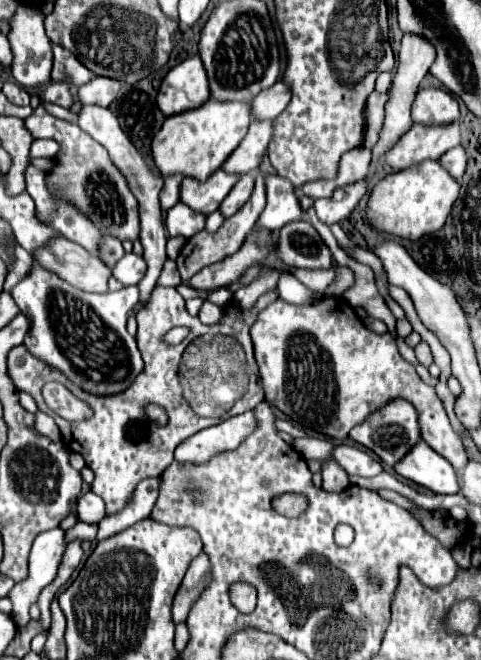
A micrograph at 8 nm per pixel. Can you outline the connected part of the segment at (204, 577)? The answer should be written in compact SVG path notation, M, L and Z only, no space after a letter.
M202 551L188 567L184 581L174 597L174 607L172 607L172 615L174 615L174 623L182 623L186 621L194 601L198 601L198 597L206 591L206 587L212 581L212 573L210 573L210 559L208 555Z

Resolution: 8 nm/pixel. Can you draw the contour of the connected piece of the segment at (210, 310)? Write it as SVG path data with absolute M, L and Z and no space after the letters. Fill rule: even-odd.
M204 301L204 305L200 307L200 311L198 311L198 317L200 317L200 321L204 323L204 325L214 325L218 319L220 319L220 309L218 309L218 305L214 305L214 303L210 303L210 301Z

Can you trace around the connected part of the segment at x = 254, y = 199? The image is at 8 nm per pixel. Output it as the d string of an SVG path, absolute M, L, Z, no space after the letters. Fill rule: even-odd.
M258 175L258 177L256 177L256 187L254 187L254 193L252 193L250 201L248 201L238 213L234 213L232 217L228 217L216 233L200 231L198 235L190 237L190 239L184 243L184 247L182 247L182 251L180 251L180 267L182 267L182 269L178 269L180 275L182 275L182 281L184 281L184 283L190 281L202 267L206 267L206 265L210 265L210 263L216 263L216 261L222 261L222 259L228 257L228 255L234 255L234 253L240 249L240 245L242 245L242 241L246 239L246 235L254 229L254 225L256 225L256 221L258 221L258 217L260 217L260 213L262 213L262 209L264 209L264 203L266 203L266 187L264 187L262 175Z

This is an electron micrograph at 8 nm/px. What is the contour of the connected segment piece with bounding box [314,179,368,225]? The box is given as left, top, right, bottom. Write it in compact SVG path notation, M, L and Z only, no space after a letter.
M368 179L356 181L352 185L334 189L330 199L318 199L314 203L314 209L320 221L324 221L326 225L332 225L332 223L340 223L342 219L346 219L352 213L352 209L358 205L362 195L366 193L366 185L368 185Z

